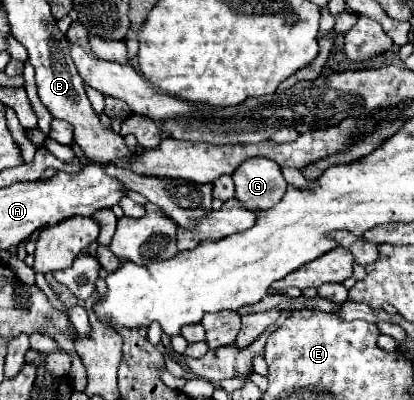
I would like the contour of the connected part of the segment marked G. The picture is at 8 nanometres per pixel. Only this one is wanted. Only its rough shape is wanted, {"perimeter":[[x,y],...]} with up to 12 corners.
{"perimeter":[[269,158],[233,172],[237,200],[267,210],[285,194],[285,178]]}

